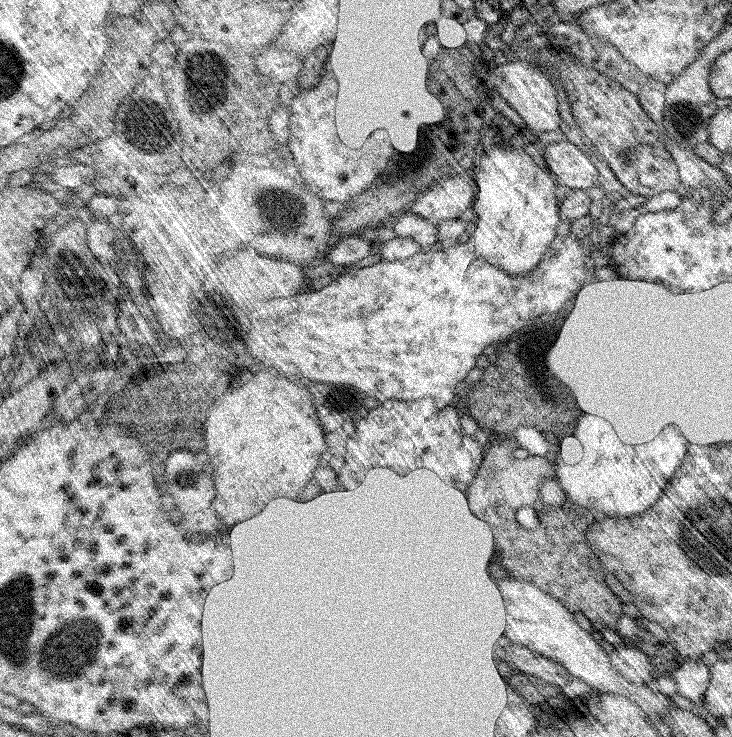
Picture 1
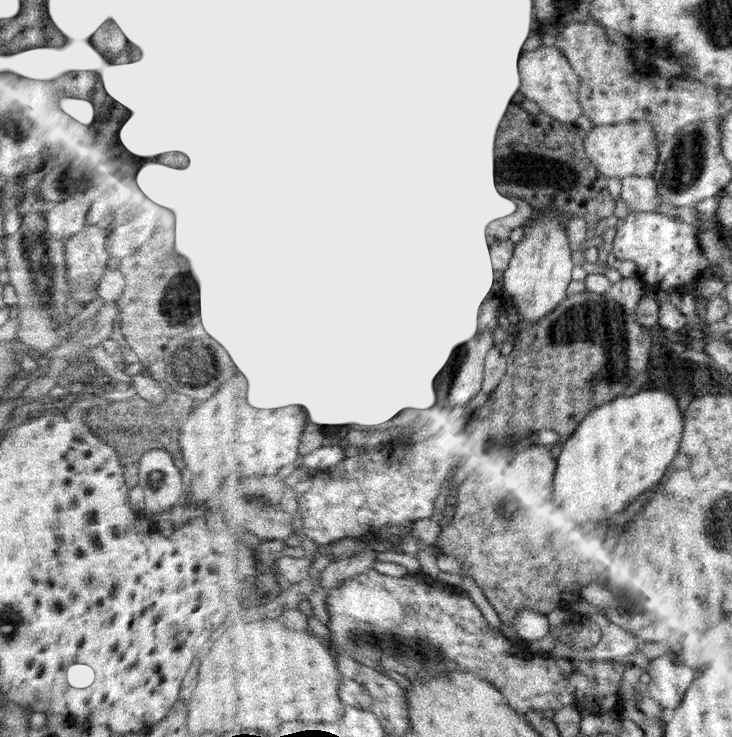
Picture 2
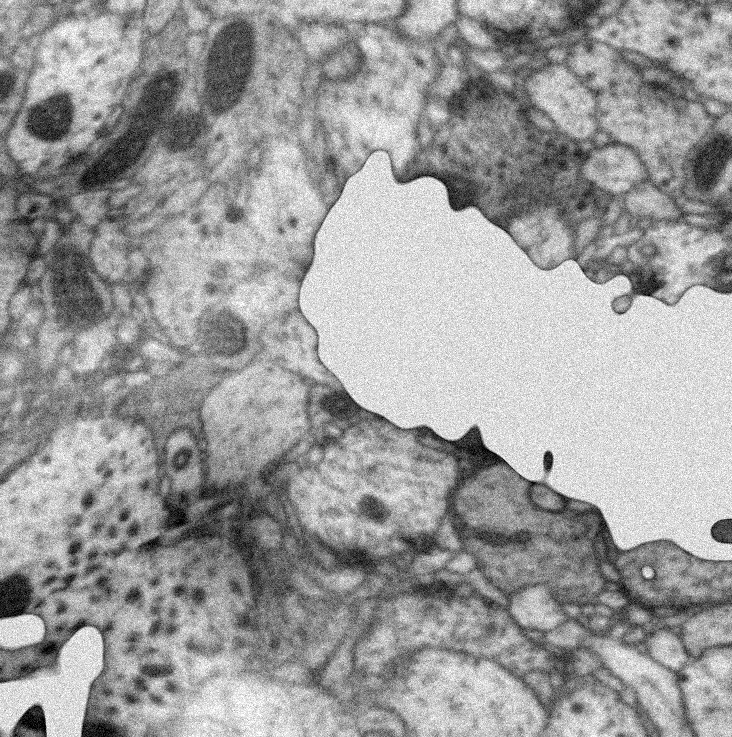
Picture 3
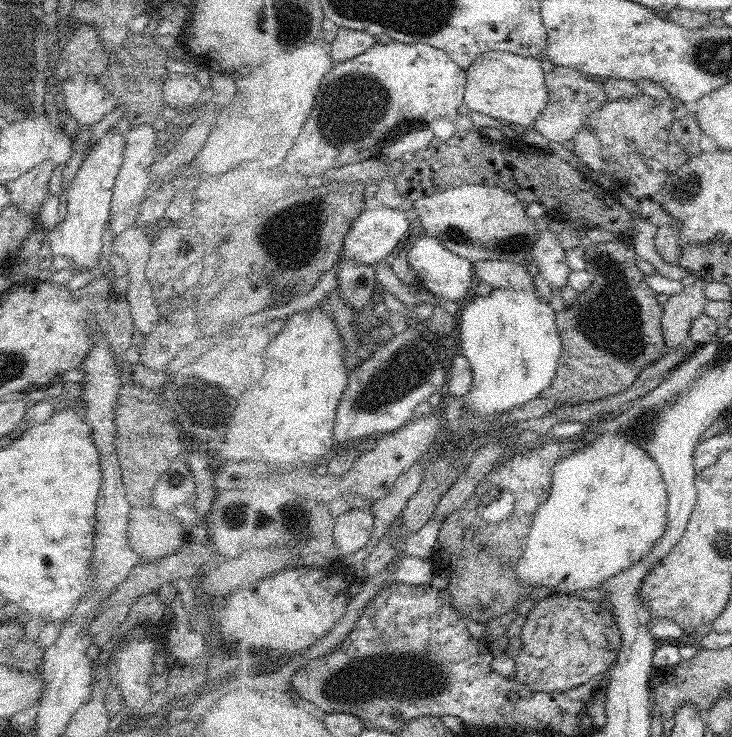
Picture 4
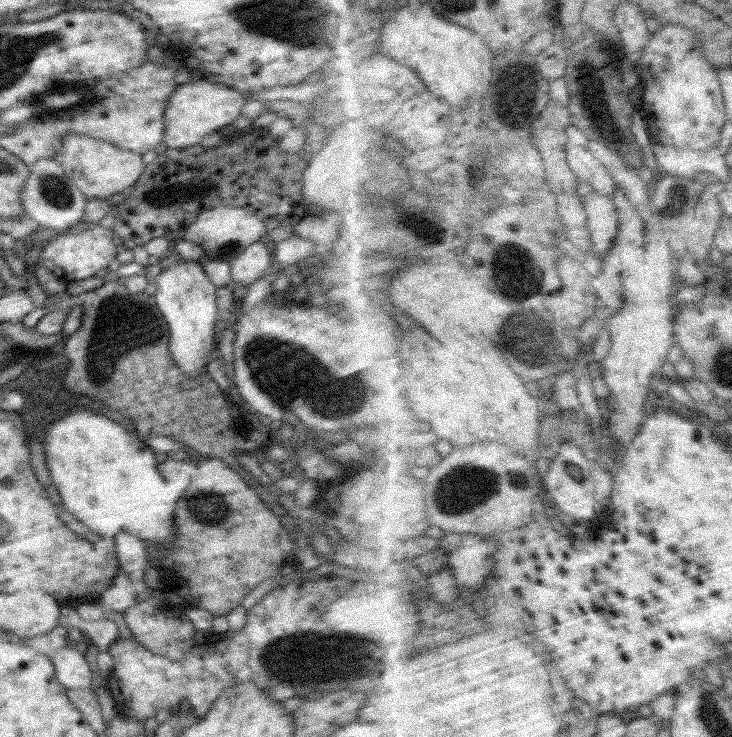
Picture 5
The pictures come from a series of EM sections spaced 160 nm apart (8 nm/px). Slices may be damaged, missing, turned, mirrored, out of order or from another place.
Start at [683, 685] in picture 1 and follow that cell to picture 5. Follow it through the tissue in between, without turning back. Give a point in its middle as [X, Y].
[73, 671]

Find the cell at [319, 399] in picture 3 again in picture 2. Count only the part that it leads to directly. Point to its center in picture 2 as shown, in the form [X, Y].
[322, 431]

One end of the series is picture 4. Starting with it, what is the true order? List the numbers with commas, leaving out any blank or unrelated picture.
4, 5, 2, 3, 1

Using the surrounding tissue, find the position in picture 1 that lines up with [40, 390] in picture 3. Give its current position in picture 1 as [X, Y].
[25, 381]

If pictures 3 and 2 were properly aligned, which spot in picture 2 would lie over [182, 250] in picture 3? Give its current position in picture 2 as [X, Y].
[152, 268]

